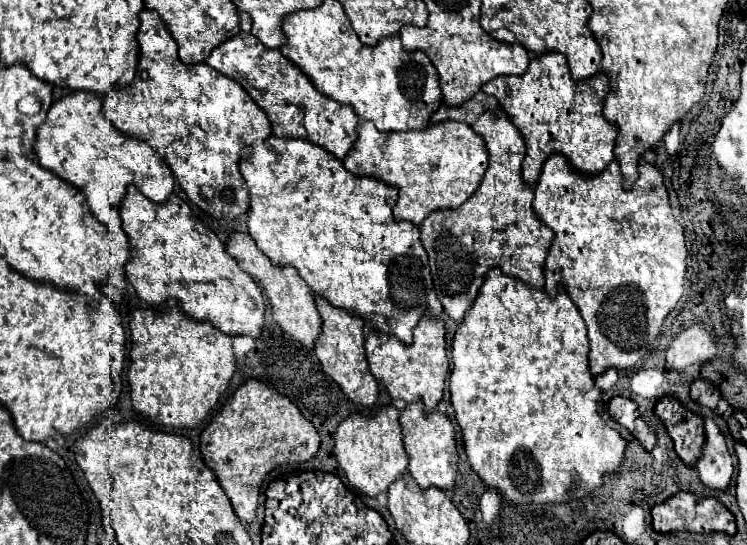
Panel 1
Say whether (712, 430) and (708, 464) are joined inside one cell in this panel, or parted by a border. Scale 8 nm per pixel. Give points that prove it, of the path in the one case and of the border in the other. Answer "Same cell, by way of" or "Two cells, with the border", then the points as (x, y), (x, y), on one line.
Same cell, by way of (710, 448)

